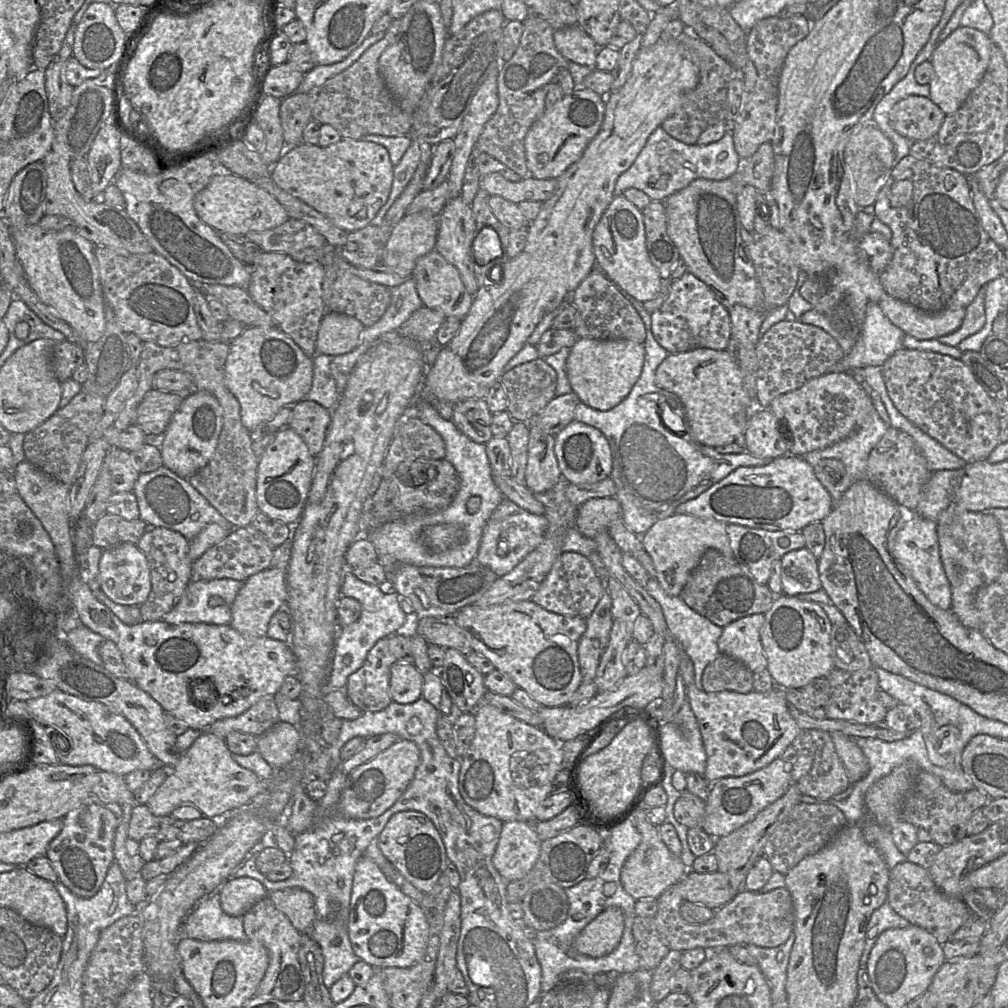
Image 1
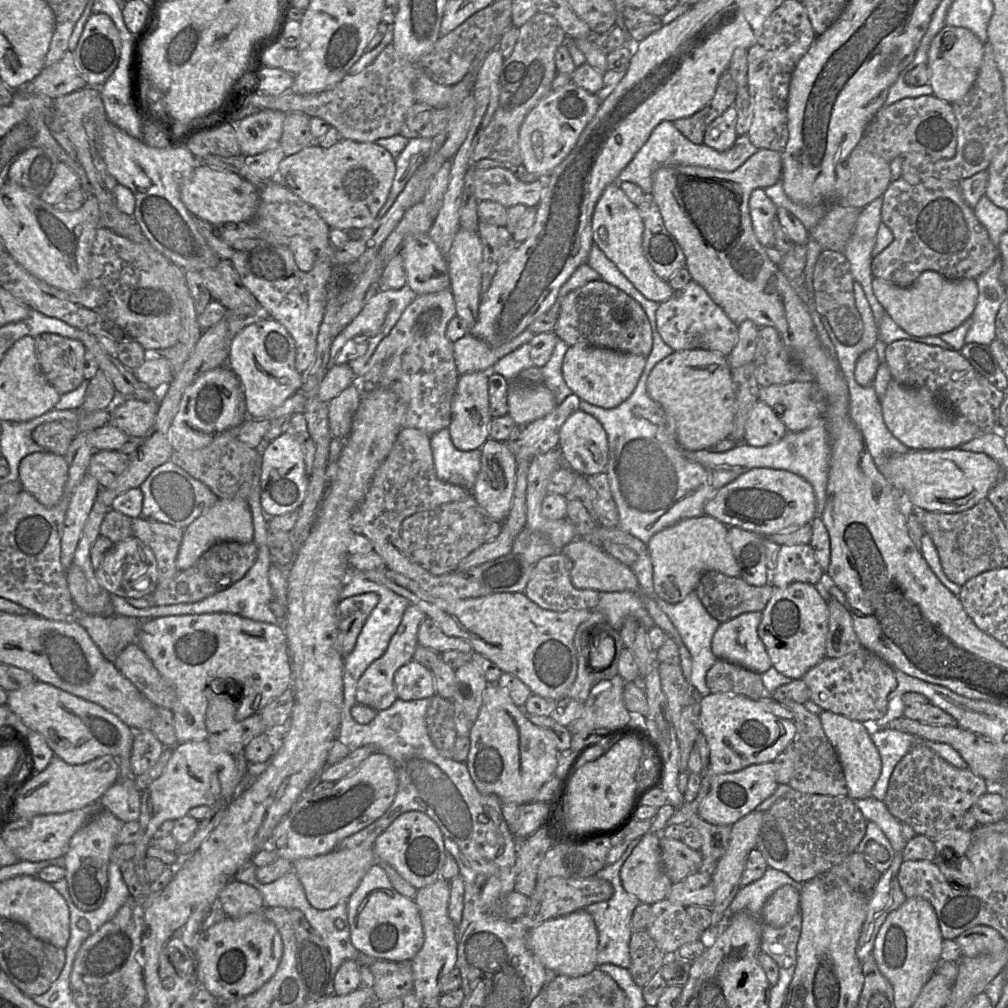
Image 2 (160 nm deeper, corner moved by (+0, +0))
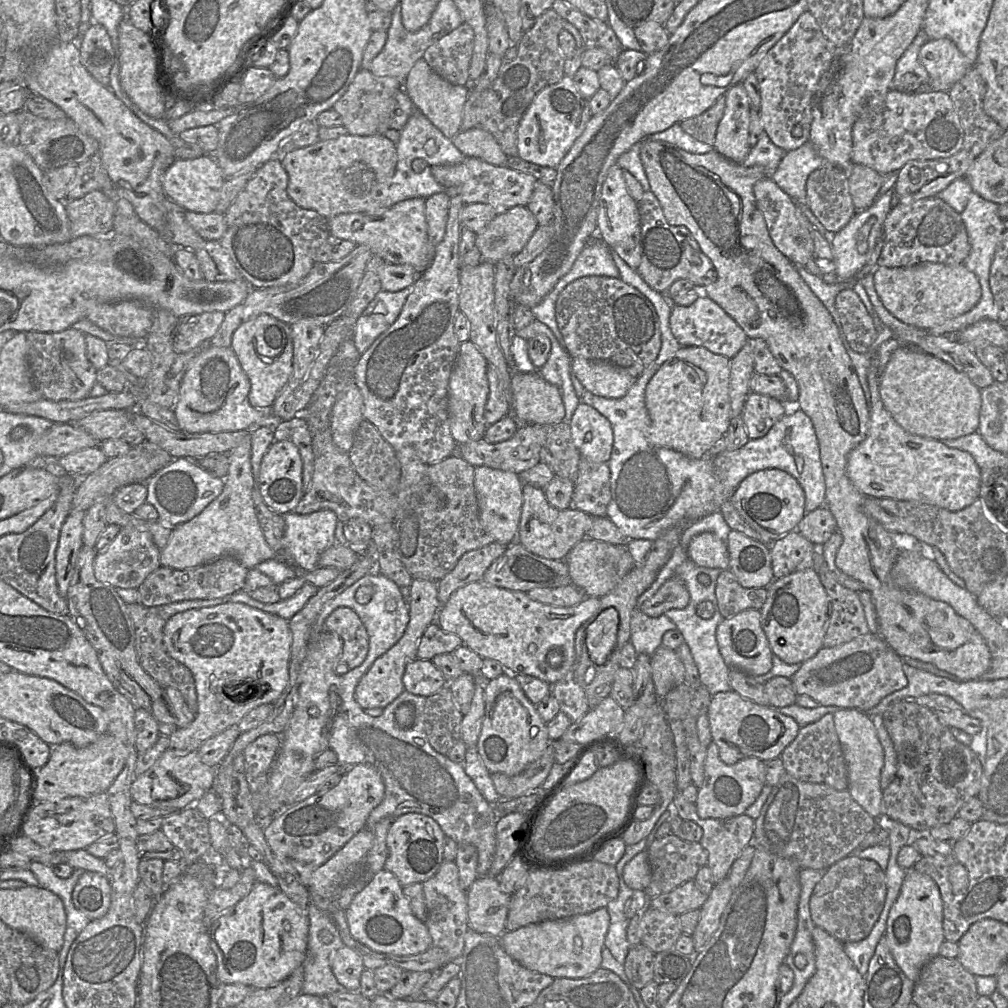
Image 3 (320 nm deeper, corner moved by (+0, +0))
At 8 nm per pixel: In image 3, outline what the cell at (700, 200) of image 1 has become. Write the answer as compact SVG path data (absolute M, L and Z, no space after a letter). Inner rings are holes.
M647 138L641 143L640 159L650 191L657 197L666 221L673 226L687 227L717 271L715 282L697 287L701 295L716 302L744 330L748 338L762 338L780 367L795 378L799 387L797 407L811 419L819 443L826 487L825 505L835 517L837 530L843 536L835 564L843 573L861 582L871 594L878 615L878 634L903 659L932 663L961 681L981 679L992 662L984 637L950 604L895 585L891 570L900 551L892 540L893 532L887 531L862 511L864 495L850 481L846 468L850 452L867 435L870 405L830 312L799 275L796 265L777 249L769 235L764 217L756 204L753 186L760 179L770 176L761 166L745 167L726 159L715 149L705 154L693 154L669 143Z

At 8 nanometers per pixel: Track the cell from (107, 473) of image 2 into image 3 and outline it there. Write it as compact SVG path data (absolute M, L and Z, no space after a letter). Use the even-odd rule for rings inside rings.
M99 447L85 448L58 458L58 467L64 472L84 478L97 470L108 458Z

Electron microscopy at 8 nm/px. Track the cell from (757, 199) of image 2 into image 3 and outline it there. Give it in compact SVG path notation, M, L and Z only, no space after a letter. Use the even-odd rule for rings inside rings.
M764 177L753 186L758 209L767 225L769 235L777 249L796 266L805 266L814 259L813 226L800 211L800 206L770 177Z

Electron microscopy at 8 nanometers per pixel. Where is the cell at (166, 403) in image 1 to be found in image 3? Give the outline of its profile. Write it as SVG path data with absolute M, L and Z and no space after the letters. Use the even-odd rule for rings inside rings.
M130 410L94 411L76 424L99 442L120 439L135 447L146 441L144 434L132 423Z

